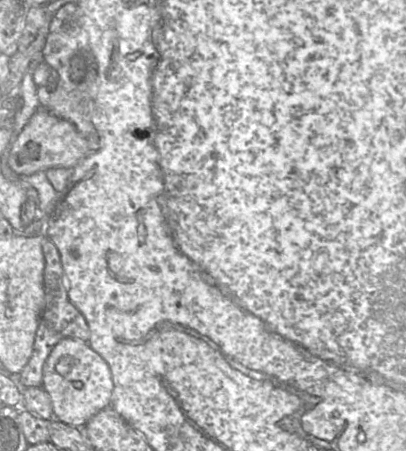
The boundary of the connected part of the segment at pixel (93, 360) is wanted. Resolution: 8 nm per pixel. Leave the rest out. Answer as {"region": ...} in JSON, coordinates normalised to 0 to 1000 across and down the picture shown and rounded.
{"region":[[[160,749],[108,807],[103,860],[126,882],[131,929],[202,949],[244,911],[273,902],[281,849],[266,805],[214,758]]]}

